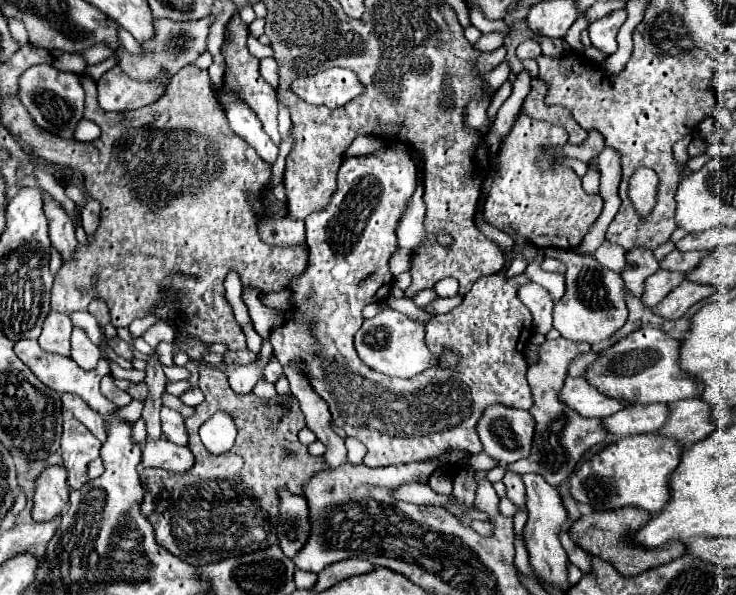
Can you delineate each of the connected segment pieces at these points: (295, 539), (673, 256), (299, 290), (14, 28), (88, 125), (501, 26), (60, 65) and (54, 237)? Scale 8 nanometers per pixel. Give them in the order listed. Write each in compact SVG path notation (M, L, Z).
M281 491L279 505L279 521L277 521L277 537L281 541L281 549L287 557L293 557L307 541L309 535L309 511L307 501L289 491Z
M675 249L675 251L671 251L659 265L661 265L661 269L679 271L679 273L689 273L689 269L695 269L707 255L709 255L709 251L689 251L689 253L679 253L679 251Z
M381 149L381 151L375 151L373 155L369 157L351 157L351 159L345 159L339 167L339 189L335 191L331 203L327 205L325 211L321 213L313 213L305 219L305 225L307 225L307 243L309 243L309 265L305 269L305 273L293 281L293 285L289 287L293 291L293 297L291 297L291 303L297 311L299 317L295 317L293 323L285 323L283 327L275 329L269 337L271 345L273 345L273 353L275 357L279 359L281 365L285 365L287 361L303 361L305 367L307 367L307 375L309 375L309 381L313 385L313 389L327 401L329 405L329 411L333 415L333 425L335 427L341 427L345 429L345 433L349 437L355 437L359 439L365 447L367 447L367 455L363 459L363 463L367 467L387 467L387 465L399 465L399 463L413 463L413 461L433 461L441 455L445 455L447 451L465 451L469 455L475 455L475 453L481 453L481 441L479 441L479 435L477 435L477 421L481 419L481 413L485 411L485 407L489 405L505 405L505 407L519 407L519 409L529 409L533 405L531 401L531 391L529 391L529 385L527 385L527 379L525 379L525 371L527 371L527 361L525 361L525 345L529 341L529 335L531 335L531 311L519 301L517 297L517 289L525 283L529 283L529 277L525 273L517 275L517 277L511 277L511 279L505 279L501 273L495 273L495 275L489 275L489 277L479 277L473 285L473 289L463 297L463 303L459 307L455 307L453 311L445 313L445 315L435 315L427 325L425 325L425 343L429 347L429 351L433 355L439 355L443 351L443 347L451 347L455 351L459 351L461 355L465 355L461 359L461 365L455 369L455 371L447 371L447 369L427 369L411 379L399 379L399 377L389 377L389 375L383 375L383 373L377 373L373 369L369 369L367 365L361 363L361 359L357 357L357 351L353 347L353 335L359 331L359 323L363 323L363 307L369 305L369 303L383 303L387 297L389 297L389 291L391 291L391 285L393 285L393 275L389 271L389 259L391 255L399 249L397 245L397 221L401 221L401 213L405 213L407 205L409 205L409 197L413 197L413 189L417 187L417 167L415 167L415 161L409 153L405 151L395 151L395 149Z
M7 17L7 23L9 23L9 29L11 29L11 35L21 41L21 45L27 43L27 31L25 31L25 25L21 19L17 17Z
M83 119L83 121L79 121L75 133L79 135L79 139L97 139L99 137L99 127L93 121Z
M467 3L467 9L469 9L469 17L471 17L471 23L481 31L481 33L489 33L489 31L507 31L507 23L505 21L489 21L485 17L485 13L481 13L481 9L477 9L477 5L469 5Z
M63 53L61 57L53 59L53 65L61 71L71 71L71 73L85 73L87 69L87 63L83 59L81 53Z
M45 199L45 215L49 219L49 239L51 245L59 251L63 263L71 263L77 249L75 239L75 227L67 213L61 209L61 205L53 199Z

